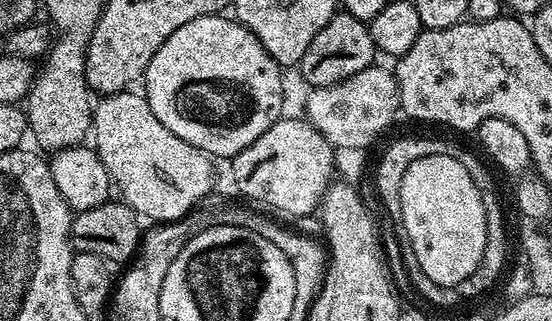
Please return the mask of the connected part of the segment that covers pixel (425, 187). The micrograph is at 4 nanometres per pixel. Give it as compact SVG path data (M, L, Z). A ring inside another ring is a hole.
M428 156L422 157L421 160L416 160L410 165L402 177L399 222L402 226L404 225L402 227L403 234L410 237L410 245L414 245L414 257L418 257L418 265L422 265L422 273L426 273L426 277L430 277L431 281L437 282L438 285L459 288L460 283L466 281L470 277L470 273L474 273L474 269L478 269L478 261L482 261L482 253L486 246L486 209L483 207L479 189L475 187L474 181L470 179L469 173L459 163L458 159L452 156Z

